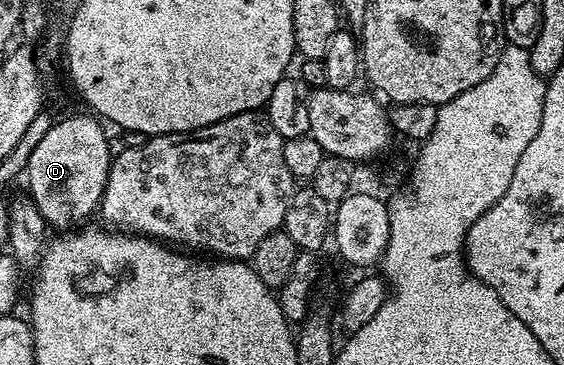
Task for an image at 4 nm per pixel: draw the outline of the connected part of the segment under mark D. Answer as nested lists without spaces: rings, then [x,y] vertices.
[[[90,114],[87,115],[73,115],[65,119],[60,118],[56,120],[56,123],[51,127],[51,129],[46,133],[43,140],[35,146],[35,150],[31,153],[31,157],[28,161],[27,170],[25,172],[25,180],[29,185],[29,197],[33,203],[37,205],[38,211],[41,213],[42,217],[46,222],[57,231],[69,231],[77,226],[80,226],[94,210],[95,212],[100,208],[103,199],[104,187],[107,184],[108,179],[108,169],[111,165],[111,160],[113,158],[113,151],[109,149],[109,143],[105,135],[104,129],[97,123],[99,122],[94,116]]]

